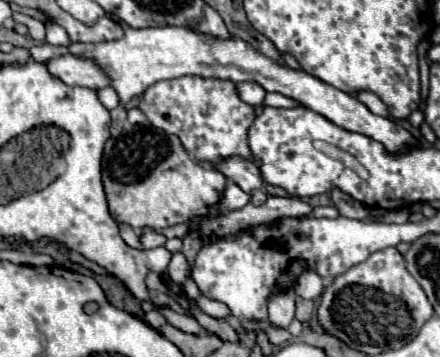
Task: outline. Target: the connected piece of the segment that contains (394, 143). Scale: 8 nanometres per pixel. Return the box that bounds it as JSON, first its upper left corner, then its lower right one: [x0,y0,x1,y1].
[32,27,418,153]

